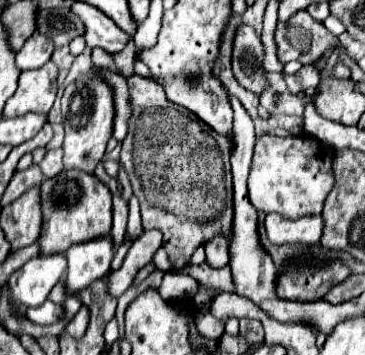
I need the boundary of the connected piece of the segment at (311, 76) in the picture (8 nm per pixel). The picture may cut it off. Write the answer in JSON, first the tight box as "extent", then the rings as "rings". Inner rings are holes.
{"extent":[285,64,319,94],"rings":[[[307,64],[307,66],[303,66],[297,74],[287,76],[285,82],[287,82],[291,94],[299,94],[299,90],[315,88],[315,86],[319,84],[319,70],[315,70],[313,64]]]}

